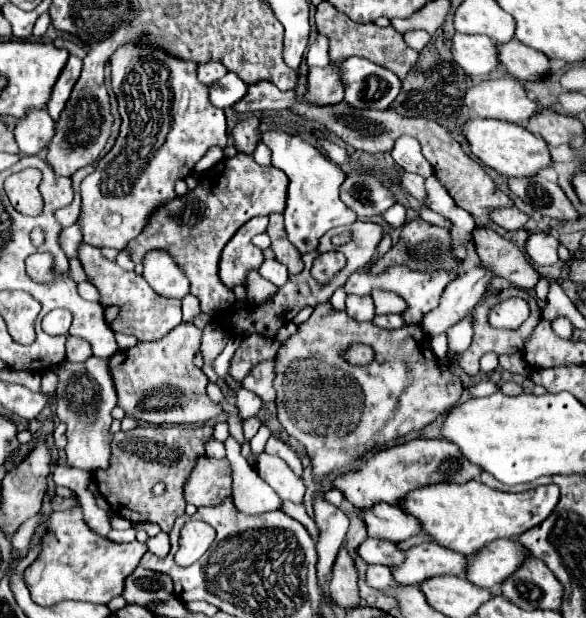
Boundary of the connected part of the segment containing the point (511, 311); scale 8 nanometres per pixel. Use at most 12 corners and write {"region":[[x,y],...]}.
{"region":[[506,298],[490,308],[494,328],[516,328],[528,318],[524,298]]}

